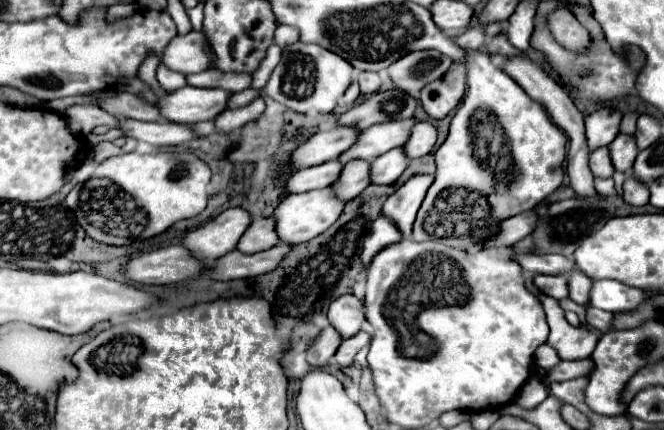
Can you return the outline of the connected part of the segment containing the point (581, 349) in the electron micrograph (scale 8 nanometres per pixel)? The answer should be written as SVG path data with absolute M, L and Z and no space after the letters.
M528 275L528 289L542 301L544 311L546 311L546 319L550 325L550 337L548 337L548 345L554 347L558 351L558 357L561 360L578 360L584 357L590 357L596 343L598 343L598 335L586 327L572 327L566 317L562 307L558 305L556 299L544 295L540 289L536 289L536 285L532 285L532 277Z

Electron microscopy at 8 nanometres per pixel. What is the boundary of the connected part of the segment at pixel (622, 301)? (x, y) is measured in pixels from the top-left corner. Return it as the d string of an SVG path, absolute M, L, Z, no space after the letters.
M602 279L602 281L594 281L590 307L604 309L610 313L620 313L620 311L630 313L630 311L636 311L646 301L648 301L648 295L642 289L624 285L620 281Z

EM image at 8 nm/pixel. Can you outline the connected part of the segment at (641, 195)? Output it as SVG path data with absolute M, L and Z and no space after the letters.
M628 177L624 181L624 201L634 207L642 207L648 203L648 185L636 183L636 179Z

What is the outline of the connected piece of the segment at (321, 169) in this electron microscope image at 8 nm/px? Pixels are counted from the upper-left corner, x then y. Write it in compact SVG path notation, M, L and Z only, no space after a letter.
M326 161L316 167L300 169L292 173L284 183L284 193L306 193L332 185L340 175L342 165L338 161Z

